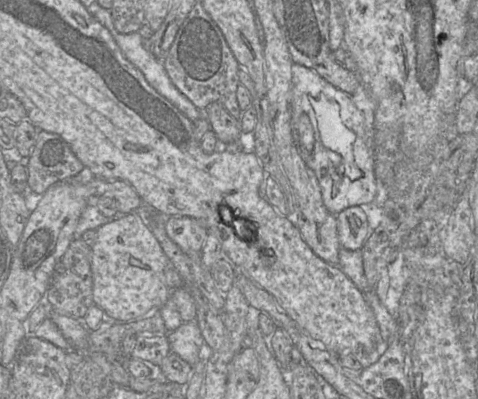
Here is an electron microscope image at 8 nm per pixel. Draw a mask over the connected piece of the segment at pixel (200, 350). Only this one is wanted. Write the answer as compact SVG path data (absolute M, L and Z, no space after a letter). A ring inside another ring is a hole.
M196 319L183 322L178 329L167 334L167 339L170 352L177 354L191 366L201 358L209 360L214 353L207 348Z

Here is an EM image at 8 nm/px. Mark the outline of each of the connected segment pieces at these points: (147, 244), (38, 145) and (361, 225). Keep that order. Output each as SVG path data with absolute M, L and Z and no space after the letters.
M139 212L119 214L114 221L97 228L97 239L91 249L93 305L103 311L103 321L113 325L141 320L150 313L160 310L171 297L172 290L168 288L165 279L166 268L171 262Z
M38 130L35 146L26 166L28 188L43 195L52 185L73 179L84 167L70 146L58 134Z
M349 207L336 217L341 248L351 251L361 250L368 231L367 216L361 207Z

